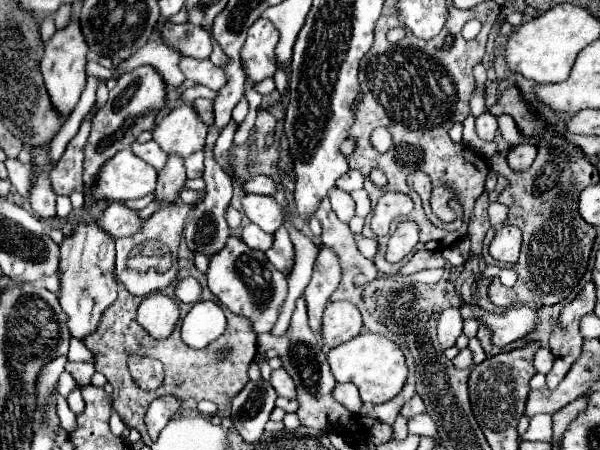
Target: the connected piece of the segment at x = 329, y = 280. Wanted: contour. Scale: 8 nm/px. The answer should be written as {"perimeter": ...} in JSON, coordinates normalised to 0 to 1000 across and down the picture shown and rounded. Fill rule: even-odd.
{"perimeter":[[[547,549],[533,553],[533,567],[523,584],[523,607],[507,642],[507,664],[513,682],[513,713],[517,731],[533,744],[533,722],[537,722],[537,696],[543,687],[543,673],[550,656],[560,647],[567,629],[567,589],[563,571],[557,558],[547,558]]]}

